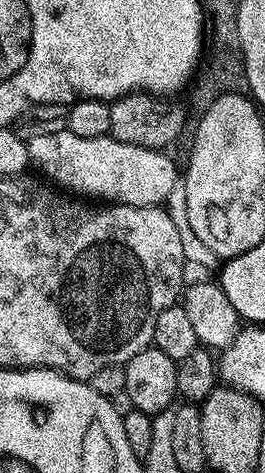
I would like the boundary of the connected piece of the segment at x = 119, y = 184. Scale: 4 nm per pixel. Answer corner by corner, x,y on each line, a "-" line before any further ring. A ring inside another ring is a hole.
55,130
32,137
28,147
30,164
38,167
47,181
67,193
102,200
98,202
127,204
137,208
162,206
173,194
174,183
180,180
179,169
178,172
174,169
165,151
121,144
109,134
100,138
80,138
69,130

